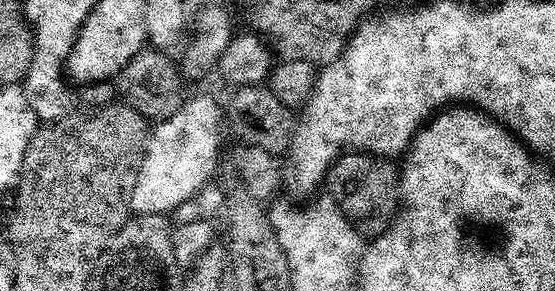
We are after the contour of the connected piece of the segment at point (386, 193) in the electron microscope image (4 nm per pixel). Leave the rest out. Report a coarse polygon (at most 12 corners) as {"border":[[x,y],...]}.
{"border":[[343,152],[324,190],[363,239],[398,210],[400,170],[378,154]]}

